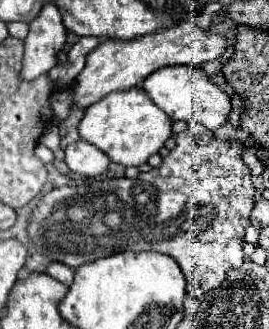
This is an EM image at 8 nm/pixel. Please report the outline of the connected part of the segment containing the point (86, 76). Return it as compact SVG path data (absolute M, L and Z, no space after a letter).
M191 24L175 26L173 30L161 30L161 34L147 34L145 38L137 38L133 42L117 42L117 40L103 40L89 56L85 68L75 78L73 102L77 108L85 110L109 92L115 90L129 90L133 86L141 86L143 80L165 66L203 66L205 62L217 60L225 52L225 38L215 32L201 30Z

